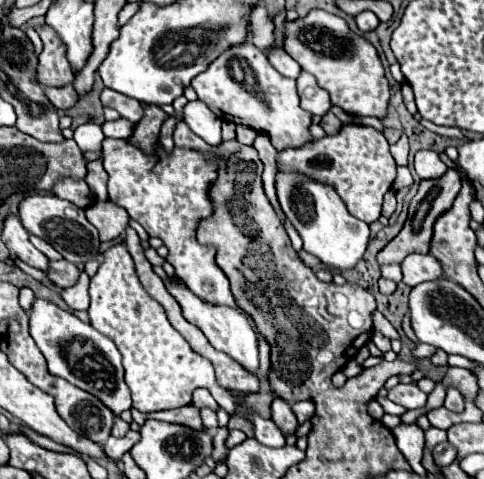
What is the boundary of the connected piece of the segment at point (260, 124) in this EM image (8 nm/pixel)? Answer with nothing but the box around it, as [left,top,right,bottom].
[192,41,310,151]

